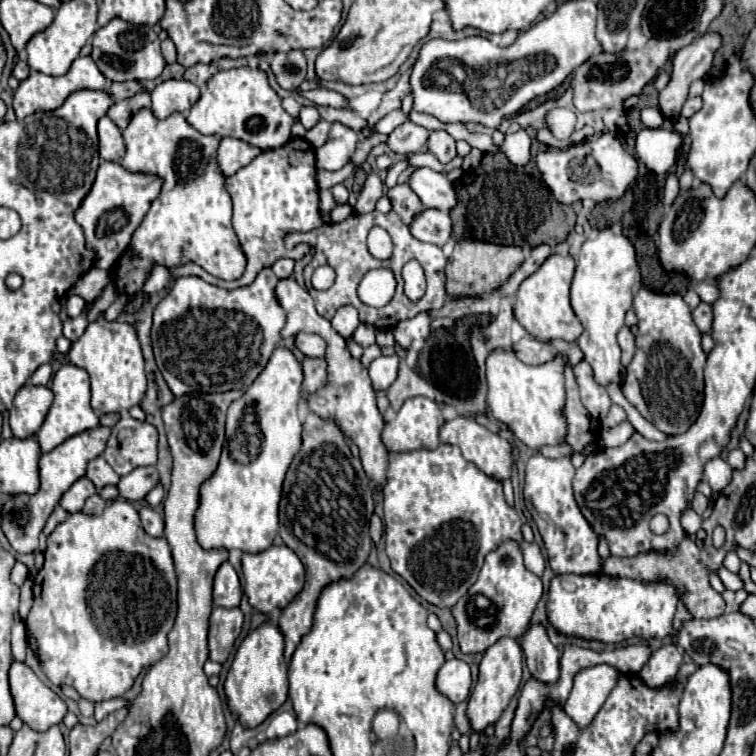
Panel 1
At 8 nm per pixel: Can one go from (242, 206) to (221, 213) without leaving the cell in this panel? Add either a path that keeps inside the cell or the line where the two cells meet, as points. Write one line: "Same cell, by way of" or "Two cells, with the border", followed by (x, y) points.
Two cells, with the border (205, 271), (219, 279), (234, 281), (235, 279), (240, 279), (246, 269), (247, 258), (233, 227), (233, 202), (224, 186), (226, 178)

